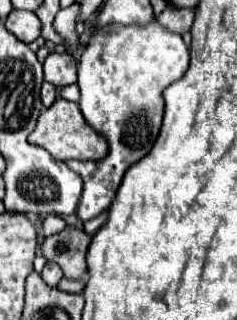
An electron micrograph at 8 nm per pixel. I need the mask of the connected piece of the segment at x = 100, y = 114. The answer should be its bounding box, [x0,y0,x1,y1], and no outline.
[67,17,189,221]

